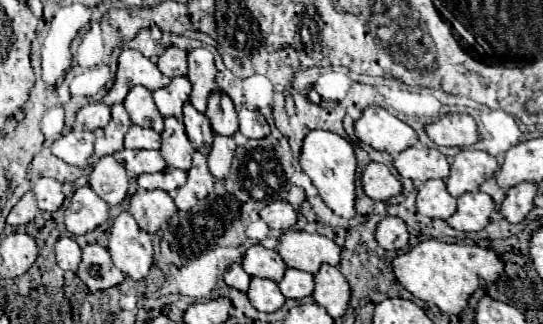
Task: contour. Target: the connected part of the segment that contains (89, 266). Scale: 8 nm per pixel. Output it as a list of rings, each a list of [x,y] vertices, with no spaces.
[[[88,243],[84,247],[76,275],[90,289],[108,289],[120,285],[126,279],[126,275],[114,265],[108,249],[98,243]]]

